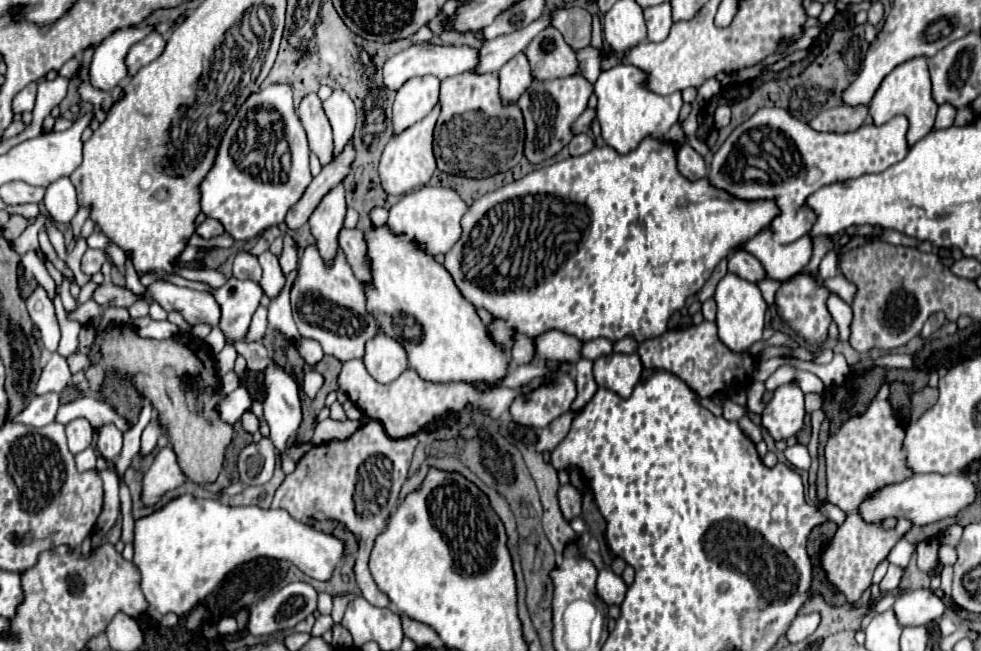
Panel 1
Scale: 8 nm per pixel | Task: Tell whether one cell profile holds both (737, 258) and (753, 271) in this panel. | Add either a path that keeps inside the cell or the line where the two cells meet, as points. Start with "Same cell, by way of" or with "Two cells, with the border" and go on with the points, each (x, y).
Same cell, by way of (751, 271)

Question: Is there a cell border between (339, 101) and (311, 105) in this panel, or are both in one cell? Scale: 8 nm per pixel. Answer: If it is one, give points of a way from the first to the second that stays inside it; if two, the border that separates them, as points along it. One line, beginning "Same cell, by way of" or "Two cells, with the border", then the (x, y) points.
Two cells, with the border (323, 98), (322, 106), (324, 112), (327, 114), (327, 119), (329, 120), (329, 123), (332, 127), (334, 158)

